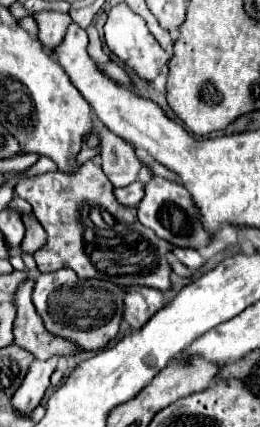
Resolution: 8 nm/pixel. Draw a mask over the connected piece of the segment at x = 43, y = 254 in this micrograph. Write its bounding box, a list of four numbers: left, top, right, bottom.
[17,160,173,292]

